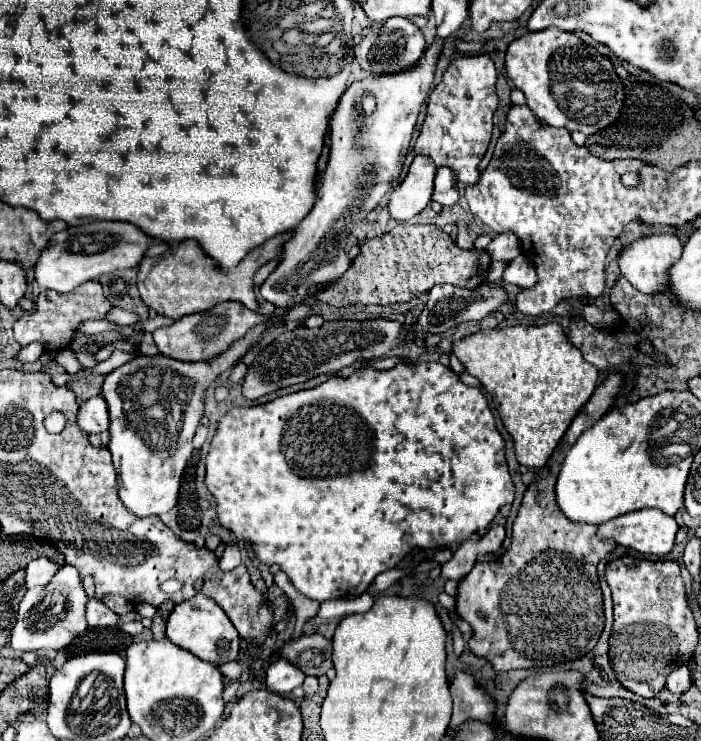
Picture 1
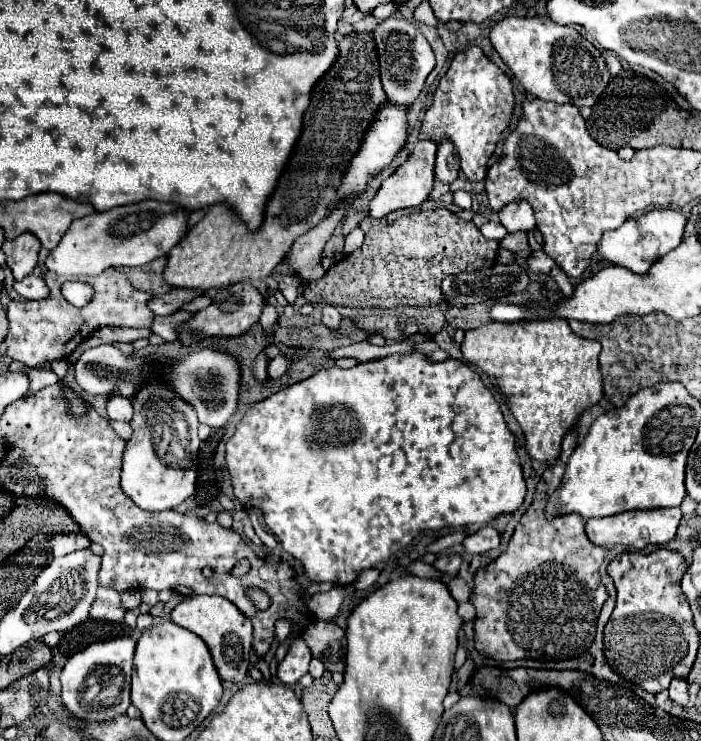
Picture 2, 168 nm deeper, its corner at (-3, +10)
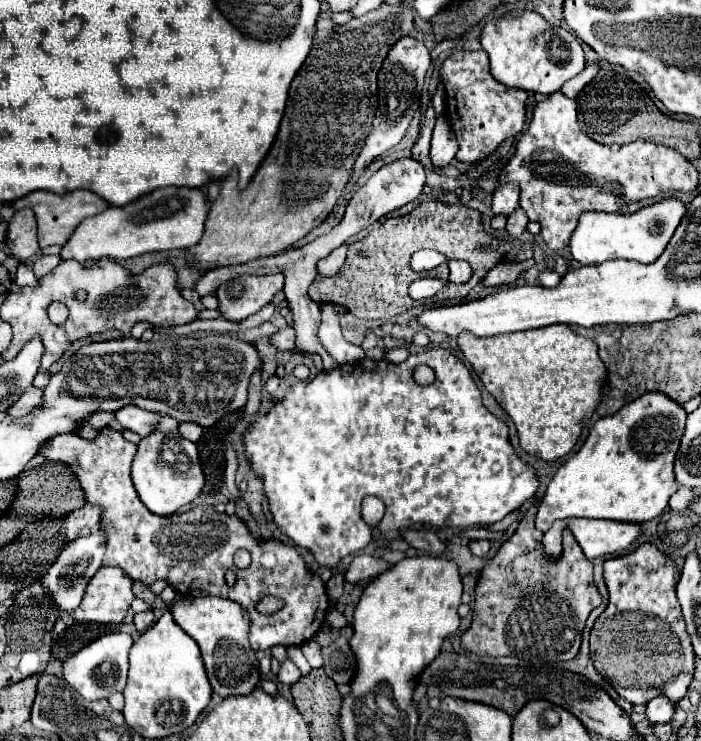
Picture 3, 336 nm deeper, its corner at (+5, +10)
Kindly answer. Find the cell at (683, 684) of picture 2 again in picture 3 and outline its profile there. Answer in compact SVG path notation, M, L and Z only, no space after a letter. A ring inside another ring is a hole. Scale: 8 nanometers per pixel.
M658 695L654 697L648 705L646 705L646 719L652 723L652 725L658 725L658 723L668 723L670 717L674 713L674 703L664 697L664 695Z

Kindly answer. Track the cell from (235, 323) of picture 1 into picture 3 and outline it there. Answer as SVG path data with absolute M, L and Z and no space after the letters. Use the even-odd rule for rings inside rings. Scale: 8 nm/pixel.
M238 275L238 279L230 279L230 293L228 283L222 283L216 291L220 301L222 317L230 321L242 321L248 315L258 313L264 305L272 301L272 297L282 291L284 275Z

